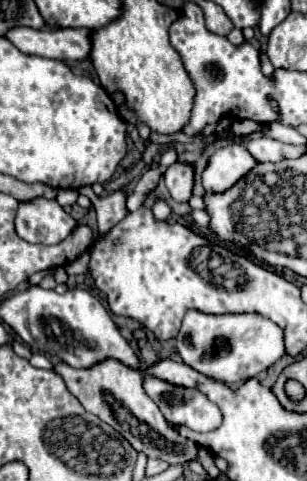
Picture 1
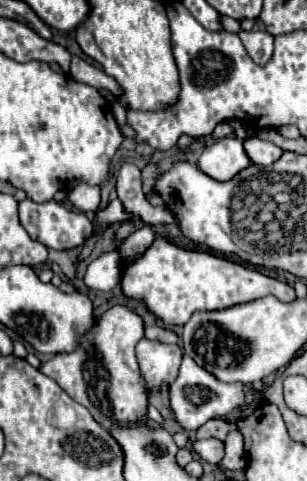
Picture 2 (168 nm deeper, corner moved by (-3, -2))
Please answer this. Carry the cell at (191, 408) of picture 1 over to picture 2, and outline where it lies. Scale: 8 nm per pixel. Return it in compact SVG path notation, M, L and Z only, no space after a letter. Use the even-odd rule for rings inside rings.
M184 355L178 377L170 383L170 409L174 413L174 419L184 431L196 431L212 417L224 417L234 407L244 403L244 391L242 383L222 383L214 379L206 369L194 363L188 355Z

